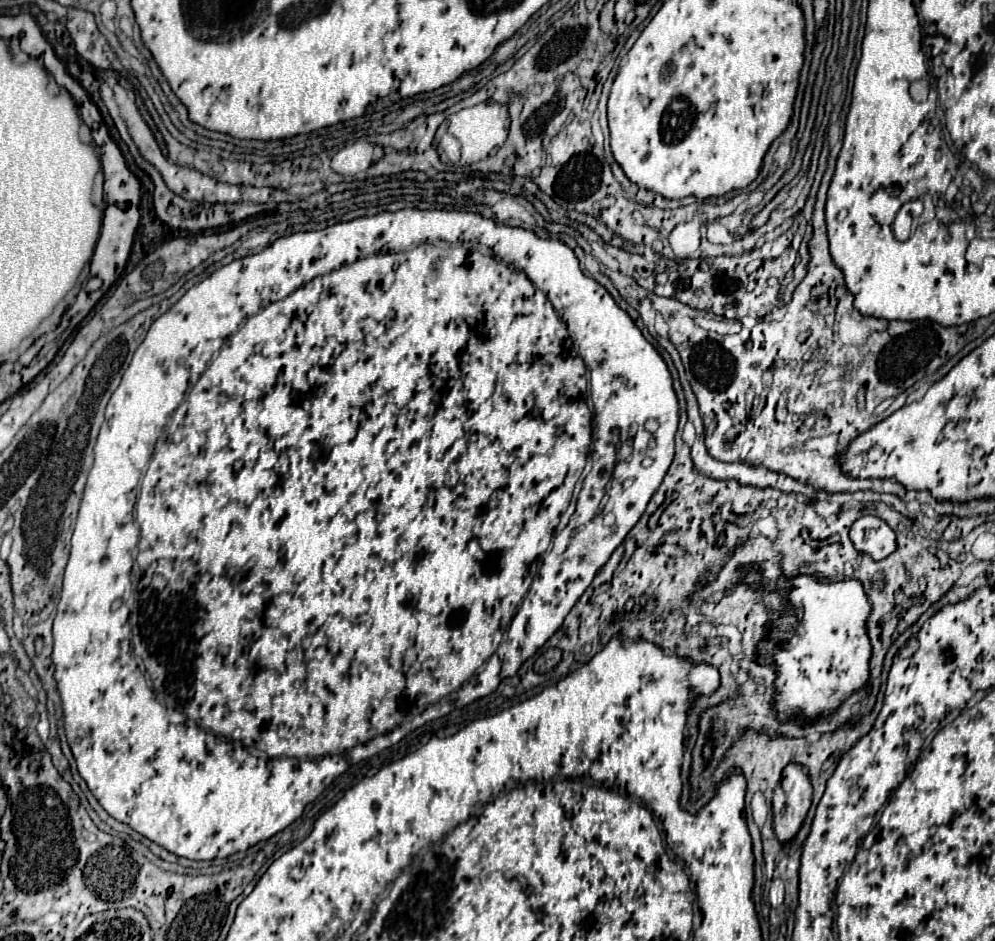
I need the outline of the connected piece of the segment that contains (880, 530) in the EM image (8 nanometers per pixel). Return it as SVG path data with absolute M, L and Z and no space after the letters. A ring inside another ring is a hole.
M875 515L859 517L851 525L849 539L853 541L853 547L857 551L863 551L863 553L871 555L875 561L885 559L897 547L895 533L889 529L889 525L885 521L881 521Z

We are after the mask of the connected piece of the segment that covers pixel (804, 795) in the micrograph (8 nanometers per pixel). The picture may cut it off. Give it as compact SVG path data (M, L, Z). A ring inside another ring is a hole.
M789 763L783 769L783 777L773 793L775 835L781 843L787 843L801 829L801 823L811 805L809 775L799 763Z

